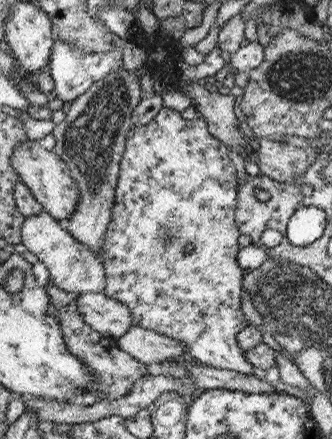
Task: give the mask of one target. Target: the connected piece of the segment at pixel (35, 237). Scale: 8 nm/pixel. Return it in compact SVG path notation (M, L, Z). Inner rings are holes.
M46 212L26 216L21 223L21 243L36 255L48 269L49 280L62 291L72 293L102 292L104 287L104 270L100 254L90 251L78 243L65 228L63 223L56 221Z

